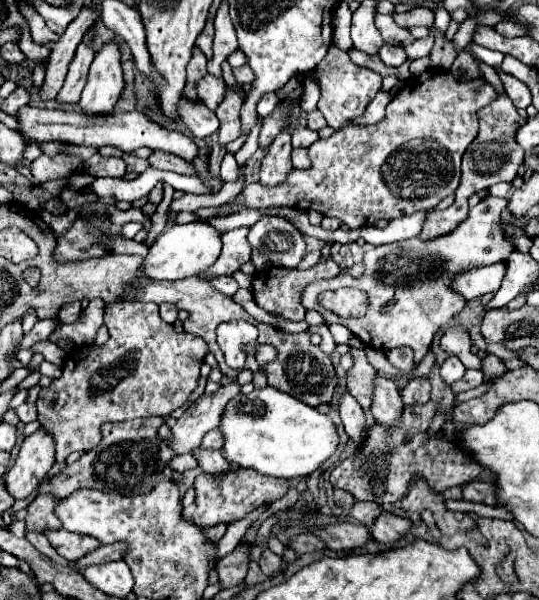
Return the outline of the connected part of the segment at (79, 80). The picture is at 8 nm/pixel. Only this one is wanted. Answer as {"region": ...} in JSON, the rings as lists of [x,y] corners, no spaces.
{"region":[[[95,25],[89,29],[89,33],[85,33],[81,45],[77,47],[77,53],[69,65],[69,73],[65,77],[65,83],[57,95],[59,101],[63,103],[77,103],[81,97],[81,91],[87,83],[87,73],[89,73],[89,65],[95,57],[93,53],[93,39],[95,39]]]}

